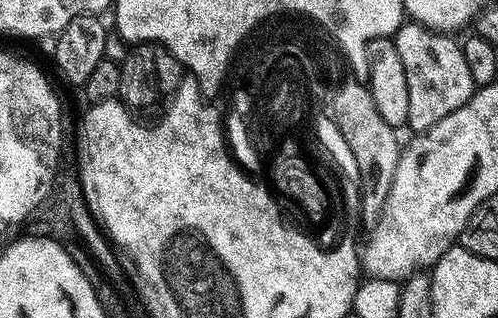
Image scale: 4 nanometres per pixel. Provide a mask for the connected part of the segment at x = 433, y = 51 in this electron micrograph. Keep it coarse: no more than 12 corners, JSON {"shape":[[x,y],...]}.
{"shape":[[403,22],[408,127],[427,131],[474,96],[457,38]]}

